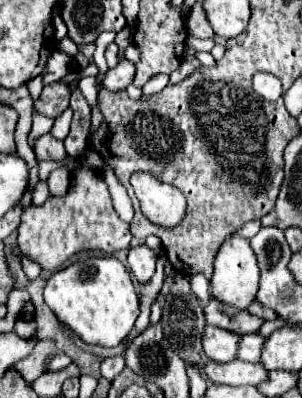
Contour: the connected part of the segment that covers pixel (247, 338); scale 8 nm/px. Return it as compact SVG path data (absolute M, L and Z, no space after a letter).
M257 333L243 335L243 339L239 343L237 357L243 361L249 361L249 363L257 363L261 349L263 349L263 337L261 335L257 335Z

